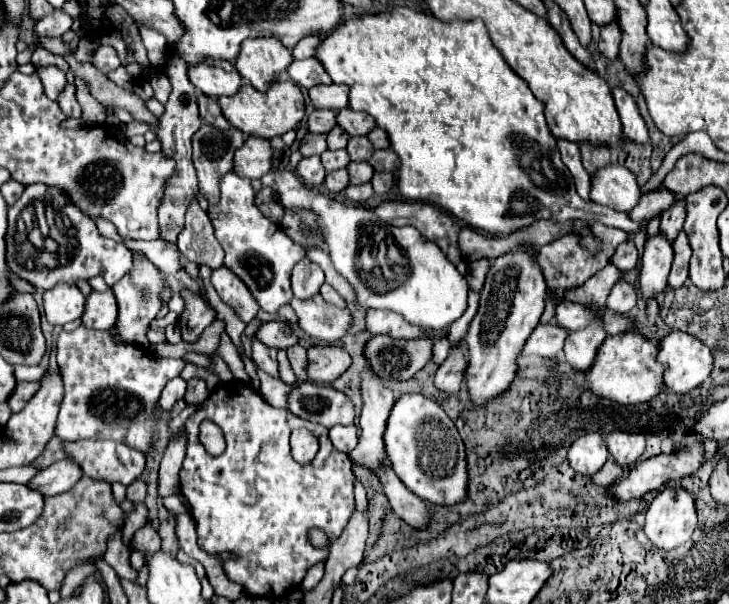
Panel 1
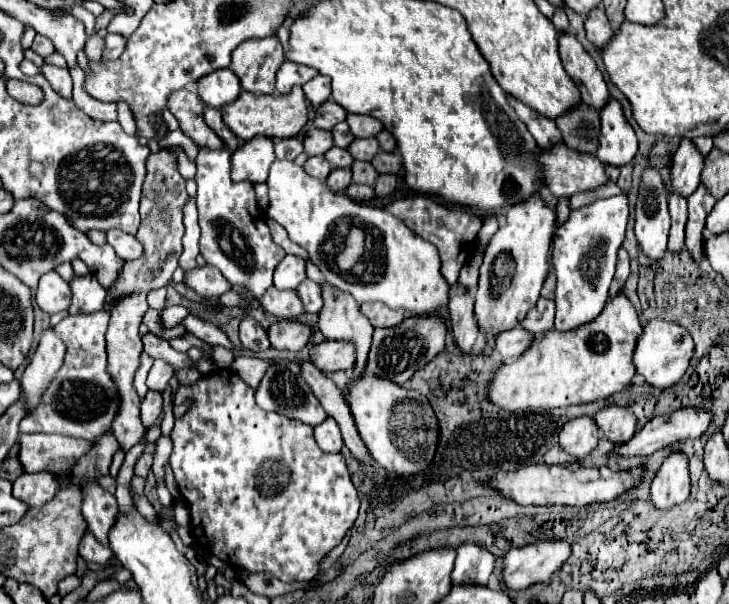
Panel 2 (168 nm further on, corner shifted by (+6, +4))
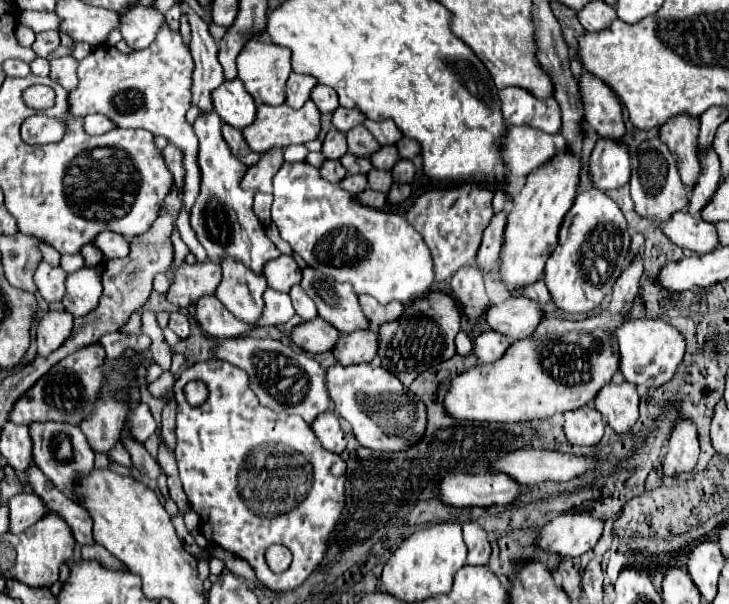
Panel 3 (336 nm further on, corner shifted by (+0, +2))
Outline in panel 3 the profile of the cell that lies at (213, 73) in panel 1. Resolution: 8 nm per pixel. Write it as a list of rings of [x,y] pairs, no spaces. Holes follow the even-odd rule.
[[[240,79],[224,81],[212,95],[214,111],[232,127],[246,129],[256,119],[256,105]]]

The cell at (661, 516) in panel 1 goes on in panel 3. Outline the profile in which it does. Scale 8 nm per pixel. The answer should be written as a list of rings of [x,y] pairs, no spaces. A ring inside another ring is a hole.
[[[682,419],[672,427],[668,437],[668,449],[664,457],[664,475],[676,475],[692,471],[700,455],[698,429],[690,419]]]

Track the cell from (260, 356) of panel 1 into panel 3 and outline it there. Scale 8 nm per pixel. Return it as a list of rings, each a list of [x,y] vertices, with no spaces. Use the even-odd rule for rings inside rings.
[[[222,259],[222,281],[216,289],[216,297],[234,317],[254,325],[262,313],[264,289],[264,275],[254,275],[236,259]]]

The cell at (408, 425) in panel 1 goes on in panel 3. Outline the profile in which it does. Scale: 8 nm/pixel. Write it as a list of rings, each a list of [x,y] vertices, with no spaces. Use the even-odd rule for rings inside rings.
[[[362,363],[362,365],[332,365],[326,369],[326,387],[330,401],[334,403],[334,409],[340,419],[344,419],[350,427],[354,437],[360,441],[360,445],[370,447],[374,451],[400,451],[408,445],[416,443],[426,429],[426,405],[408,389],[404,387],[394,375],[390,375],[386,369],[374,363]]]

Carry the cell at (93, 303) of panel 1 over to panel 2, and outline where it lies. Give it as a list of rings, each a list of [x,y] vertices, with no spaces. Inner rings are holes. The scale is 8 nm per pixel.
[[[74,277],[70,281],[72,289],[72,305],[70,315],[82,315],[82,313],[94,313],[104,309],[106,305],[106,289],[96,281],[96,277]]]

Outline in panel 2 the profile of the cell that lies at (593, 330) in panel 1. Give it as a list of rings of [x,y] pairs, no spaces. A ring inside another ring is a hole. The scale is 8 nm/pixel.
[[[616,195],[596,199],[594,203],[570,211],[568,221],[554,235],[552,265],[556,271],[556,331],[572,331],[580,325],[592,323],[608,301],[608,287],[614,277],[616,253],[624,241],[624,231],[630,217],[628,197]]]

